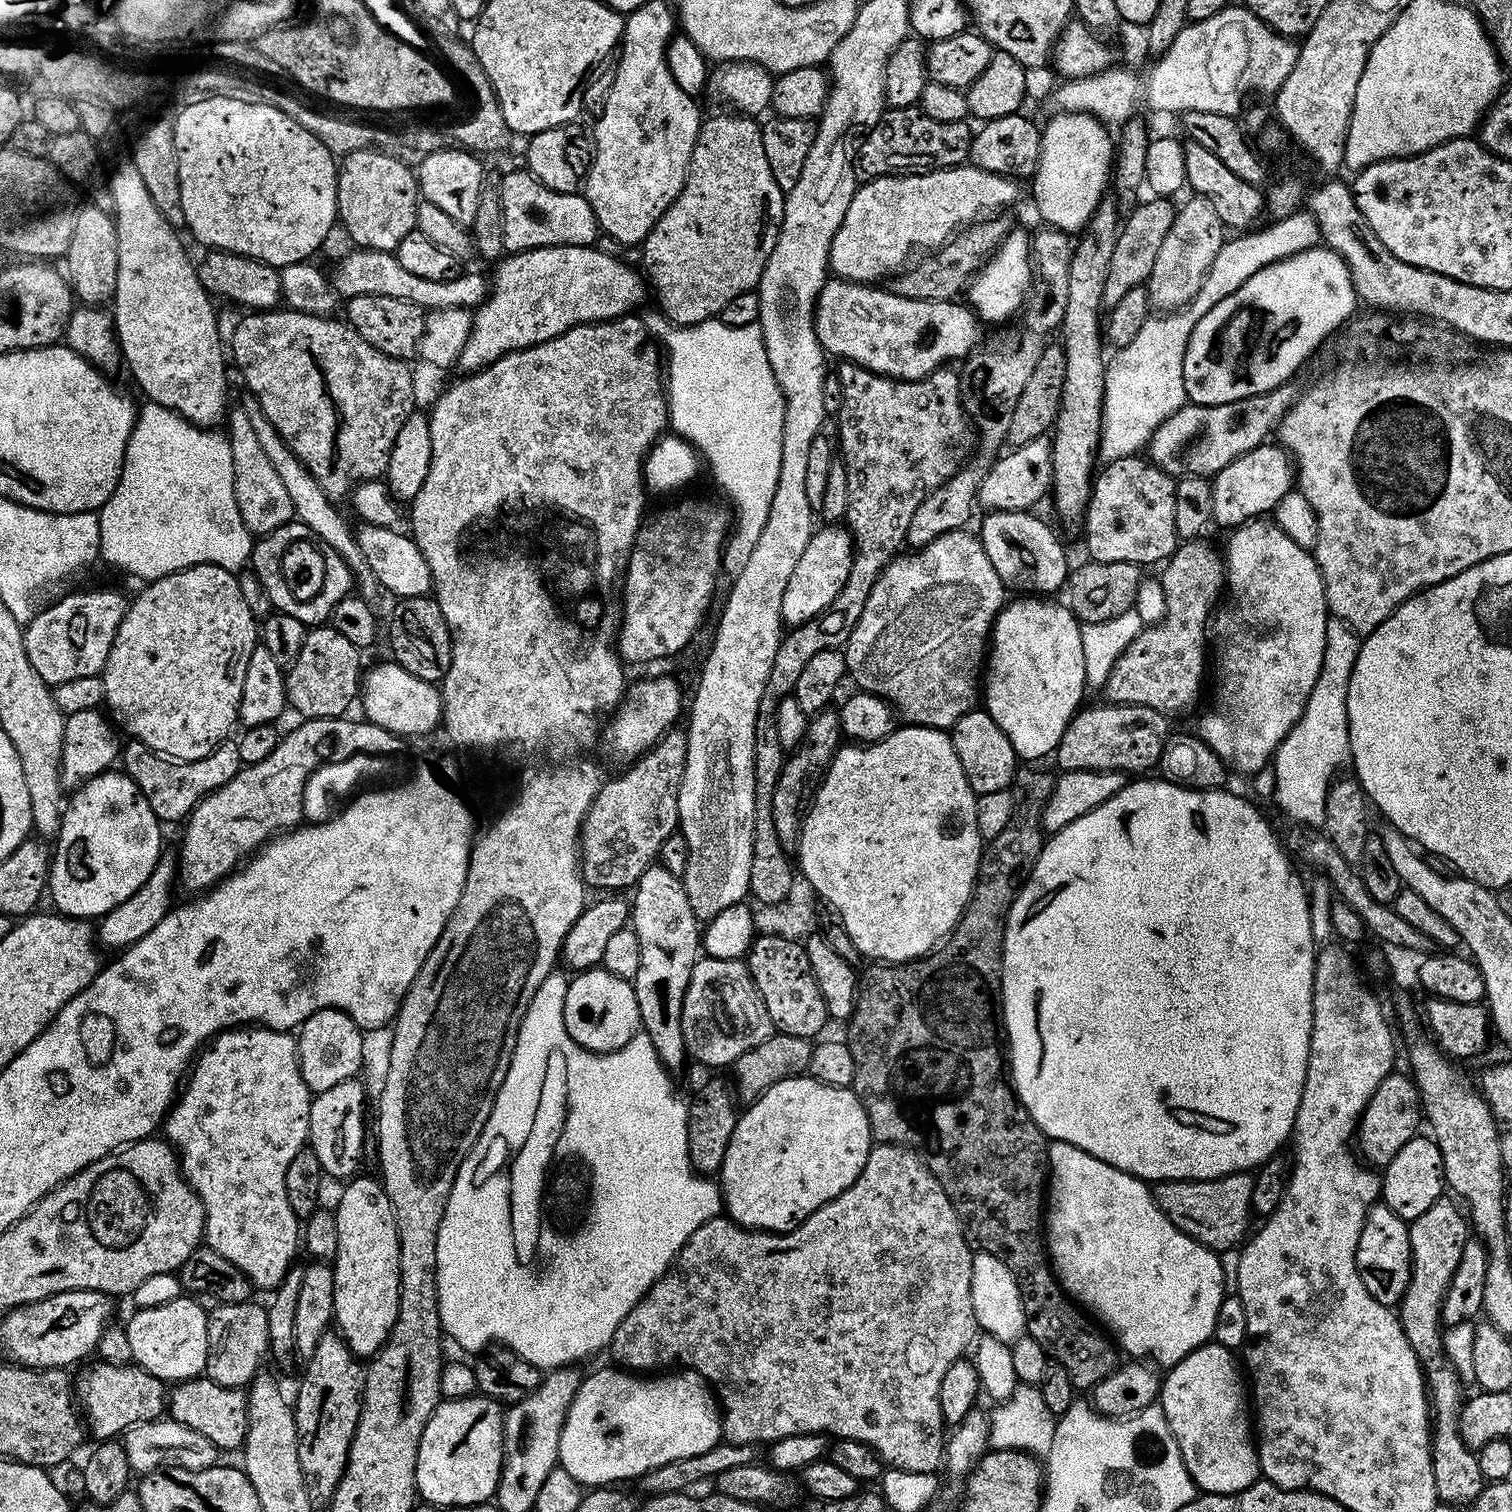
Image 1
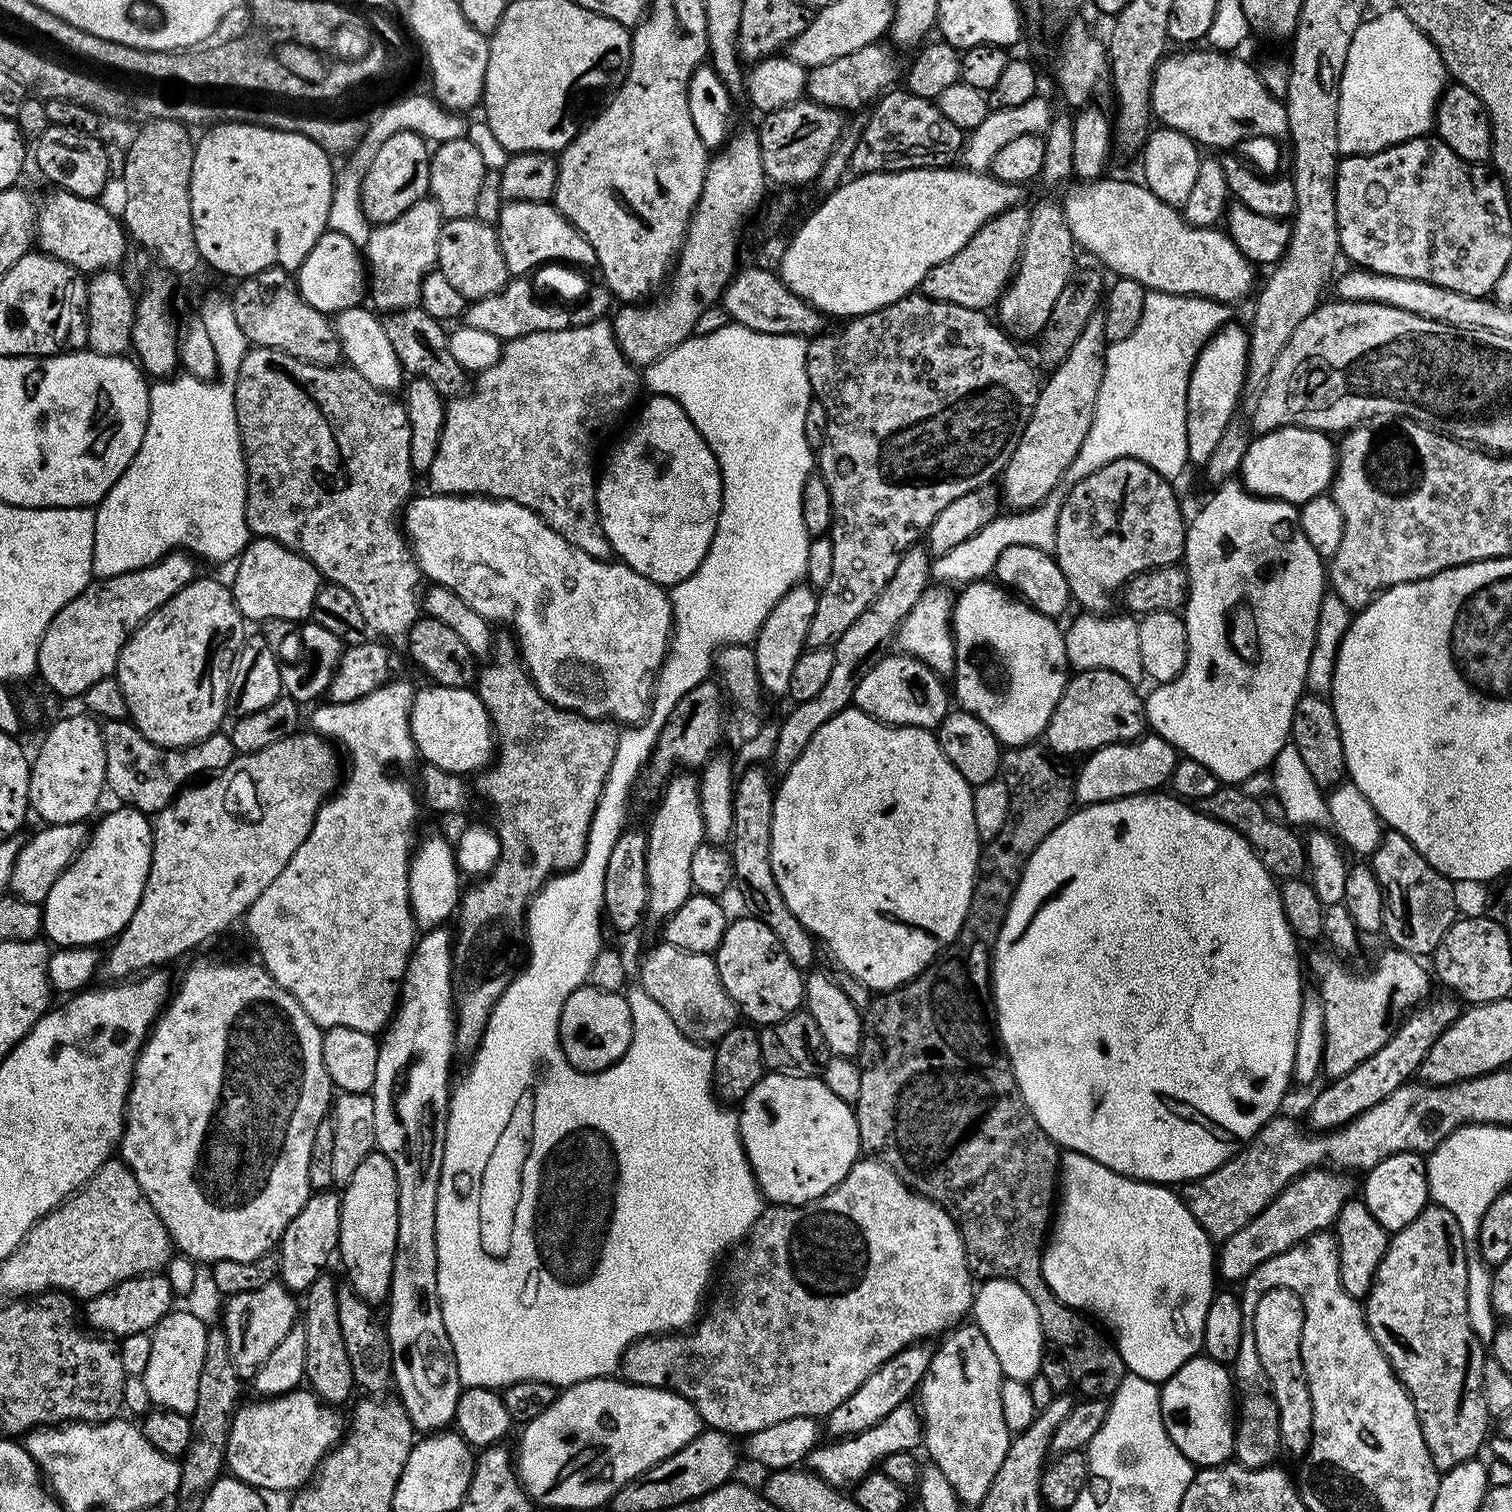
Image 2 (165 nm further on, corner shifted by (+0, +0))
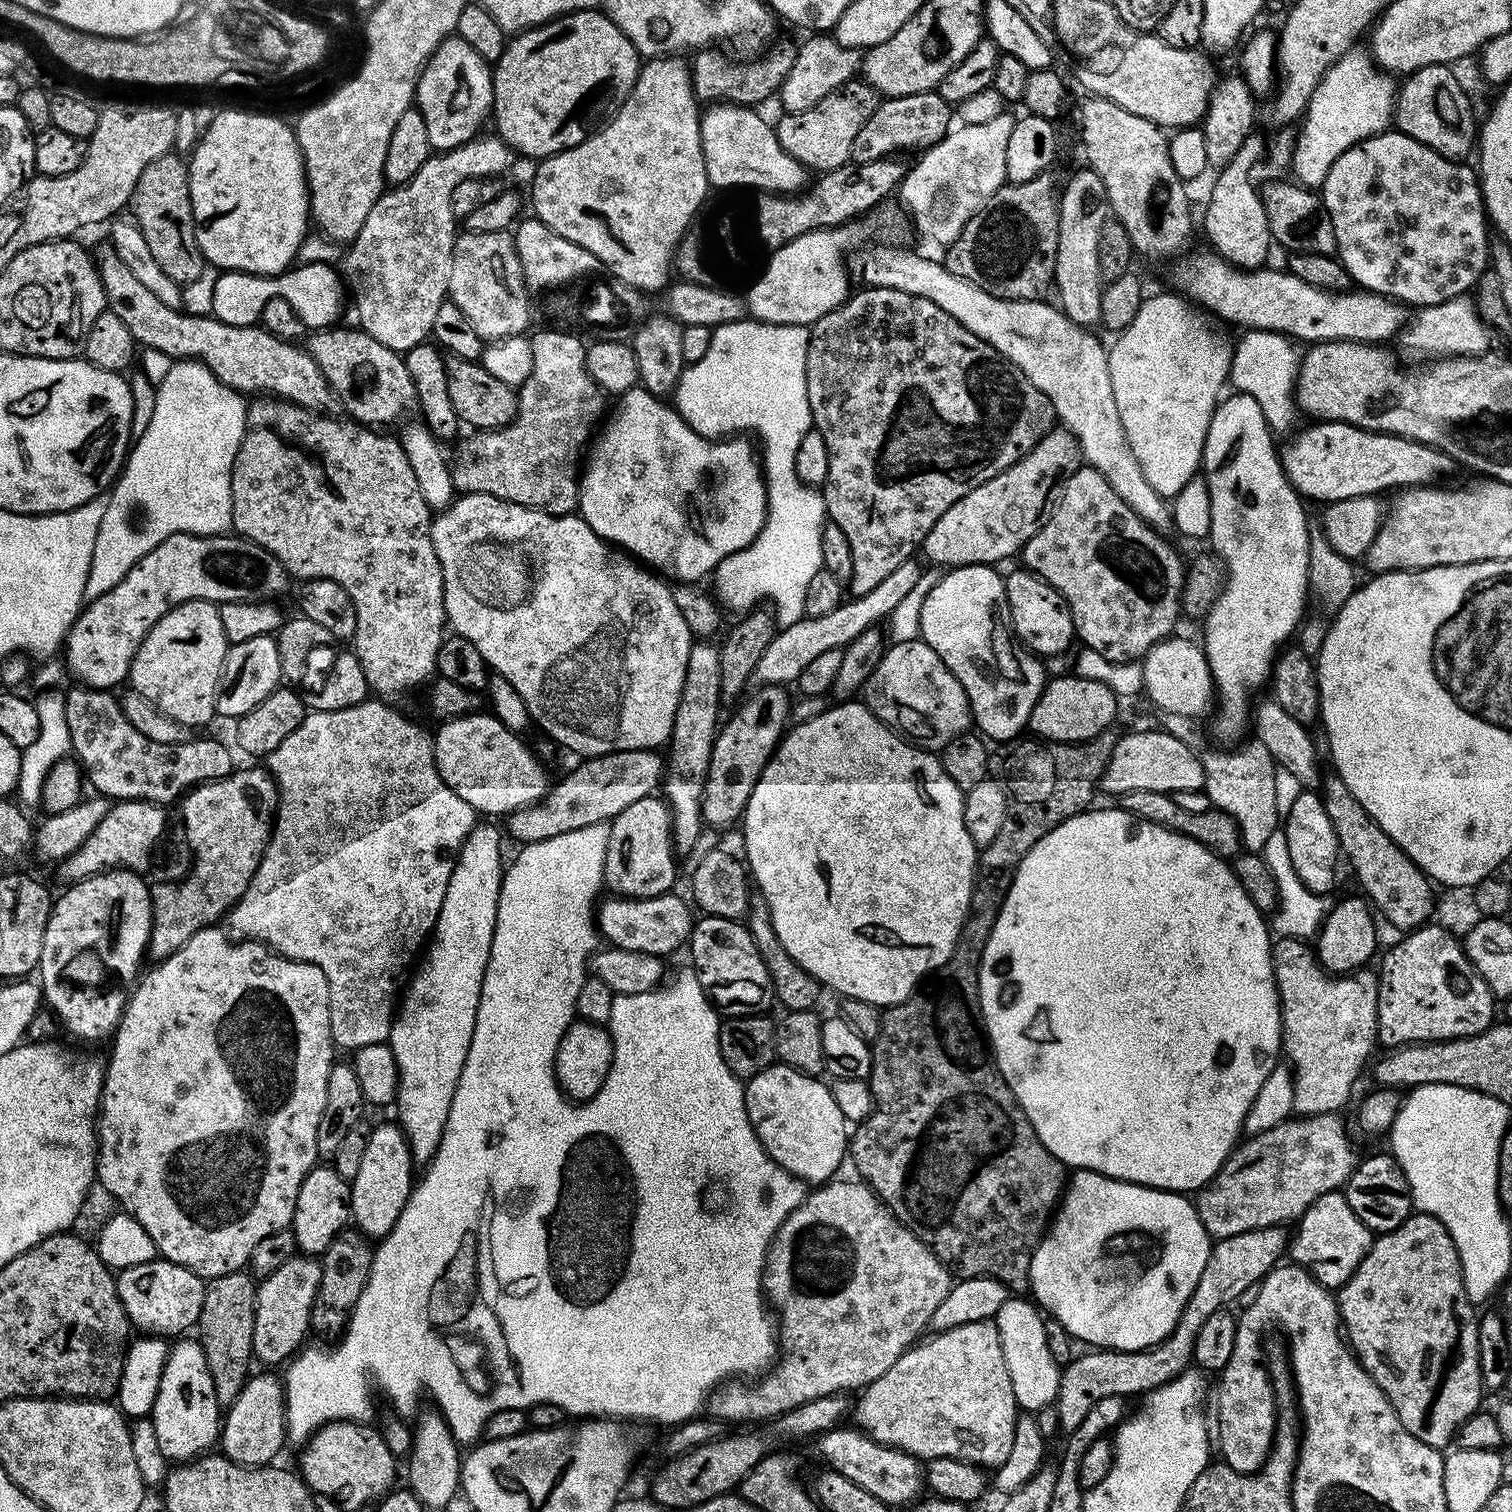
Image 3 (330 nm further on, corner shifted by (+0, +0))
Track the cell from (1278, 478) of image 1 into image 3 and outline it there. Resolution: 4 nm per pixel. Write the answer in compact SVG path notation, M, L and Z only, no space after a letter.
M1340 420L1316 422L1313 428L1300 432L1279 453L1280 465L1288 475L1288 481L1301 497L1312 500L1331 502L1355 496L1376 496L1387 488L1403 490L1417 486L1436 486L1443 476L1448 476L1454 469L1454 461L1438 448L1429 444L1420 444L1416 440L1408 440L1405 436L1390 436L1386 432L1369 432L1367 428L1359 428L1353 424L1344 424Z

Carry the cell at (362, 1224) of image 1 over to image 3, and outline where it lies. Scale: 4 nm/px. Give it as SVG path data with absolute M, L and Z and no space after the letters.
M399 1123L380 1124L368 1132L366 1154L362 1154L362 1166L358 1166L358 1174L350 1181L350 1216L355 1227L365 1237L383 1238L396 1225L414 1187L412 1168L414 1169L414 1161L408 1137Z

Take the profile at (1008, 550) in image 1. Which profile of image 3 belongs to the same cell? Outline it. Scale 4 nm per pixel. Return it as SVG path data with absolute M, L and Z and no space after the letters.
M1019 571L1007 573L1004 576L1008 613L1012 619L1014 635L1023 647L1037 657L1060 656L1071 646L1072 640L1074 644L1076 636L1076 627L1070 610L1062 594L1058 594L1054 586L1050 586L1042 577L1034 575L1033 572Z

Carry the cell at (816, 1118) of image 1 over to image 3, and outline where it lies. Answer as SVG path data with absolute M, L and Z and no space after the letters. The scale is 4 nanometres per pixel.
M777 1062L744 1084L746 1114L766 1154L770 1154L770 1158L774 1158L778 1166L782 1166L791 1176L803 1180L808 1186L819 1186L831 1181L839 1173L836 1171L839 1170L840 1163L846 1160L846 1153L850 1148L850 1125L842 1110L838 1110L838 1105L834 1103L831 1087L822 1081L823 1079L808 1076L788 1064Z

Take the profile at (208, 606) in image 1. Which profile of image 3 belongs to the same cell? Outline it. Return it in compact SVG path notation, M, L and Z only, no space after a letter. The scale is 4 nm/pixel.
M191 600L172 608L146 634L146 638L138 646L132 659L132 669L128 672L130 687L138 690L138 694L146 694L174 722L184 724L196 730L199 724L207 722L211 716L217 715L216 688L220 685L220 671L230 645L226 638L226 630L222 630L220 609L211 600Z

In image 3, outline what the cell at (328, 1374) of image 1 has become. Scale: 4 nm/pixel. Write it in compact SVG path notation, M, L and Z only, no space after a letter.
M345 1227L334 1242L324 1252L320 1260L322 1282L318 1282L318 1290L312 1307L311 1331L320 1336L336 1338L347 1328L354 1306L358 1298L362 1298L362 1290L370 1278L372 1269L373 1245L355 1227Z

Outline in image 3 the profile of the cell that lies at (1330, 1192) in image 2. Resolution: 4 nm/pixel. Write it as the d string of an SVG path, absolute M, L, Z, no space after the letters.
M1277 1226L1274 1228L1255 1228L1246 1234L1234 1234L1230 1238L1216 1240L1210 1250L1210 1258L1206 1258L1206 1266L1202 1269L1202 1275L1198 1278L1198 1286L1194 1286L1194 1294L1186 1302L1174 1330L1160 1344L1153 1348L1146 1348L1143 1352L1117 1352L1115 1350L1088 1350L1085 1356L1077 1355L1067 1365L1062 1368L1060 1374L1060 1385L1056 1395L1056 1410L1058 1412L1058 1422L1060 1432L1067 1434L1078 1430L1078 1425L1082 1418L1086 1418L1086 1413L1090 1411L1090 1406L1098 1402L1101 1398L1111 1396L1122 1396L1125 1398L1139 1397L1141 1394L1152 1392L1158 1386L1178 1378L1193 1363L1194 1342L1198 1338L1198 1333L1202 1330L1202 1325L1210 1314L1225 1311L1244 1291L1255 1289L1260 1281L1281 1263L1286 1249L1290 1244L1290 1232L1287 1227Z

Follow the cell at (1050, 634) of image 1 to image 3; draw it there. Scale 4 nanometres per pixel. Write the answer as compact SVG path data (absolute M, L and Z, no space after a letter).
M964 564L960 568L945 571L944 576L937 579L934 590L926 594L926 602L922 602L920 635L924 643L936 651L938 658L942 658L954 678L962 682L962 690L966 690L966 698L972 707L975 727L989 741L1003 742L1017 739L1023 733L1020 731L1028 728L1028 719L1042 694L1046 675L1044 676L1044 668L1040 665L1043 663L1021 646L1014 635L1012 619L1008 613L1004 576L996 571L991 564Z

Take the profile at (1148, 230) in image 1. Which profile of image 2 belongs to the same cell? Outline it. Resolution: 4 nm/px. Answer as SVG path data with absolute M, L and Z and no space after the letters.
M1099 310L1082 326L1082 334L1078 334L1066 358L1051 369L1052 377L1041 383L1034 414L1030 414L1030 422L1026 422L1026 430L1022 430L1022 438L1002 473L1002 500L1009 504L1009 509L1035 508L1061 487L1060 480L1062 484L1070 462L1078 458L1078 450L1082 450L1082 442L1090 434L1098 390L1106 370L1108 345L1104 313Z

